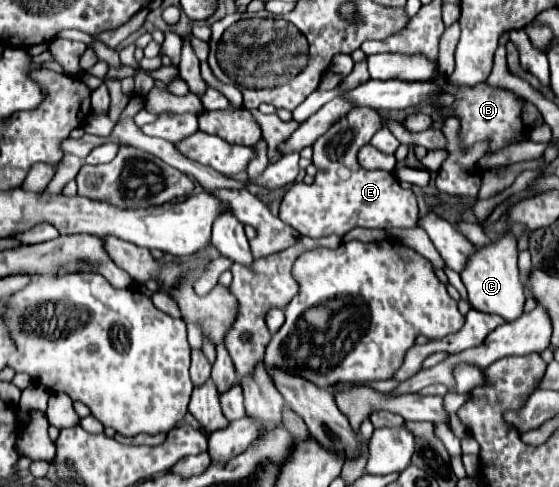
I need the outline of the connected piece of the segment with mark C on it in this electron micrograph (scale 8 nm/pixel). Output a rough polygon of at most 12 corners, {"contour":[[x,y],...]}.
{"contour":[[508,234],[468,260],[460,276],[472,308],[506,322],[526,294]]}

